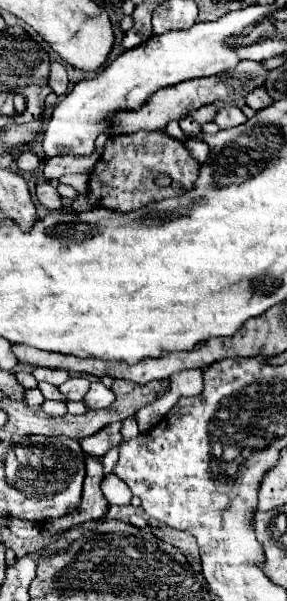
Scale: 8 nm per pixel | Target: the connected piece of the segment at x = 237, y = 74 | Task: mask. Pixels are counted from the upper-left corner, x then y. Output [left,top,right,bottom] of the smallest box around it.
[110,60,266,134]

